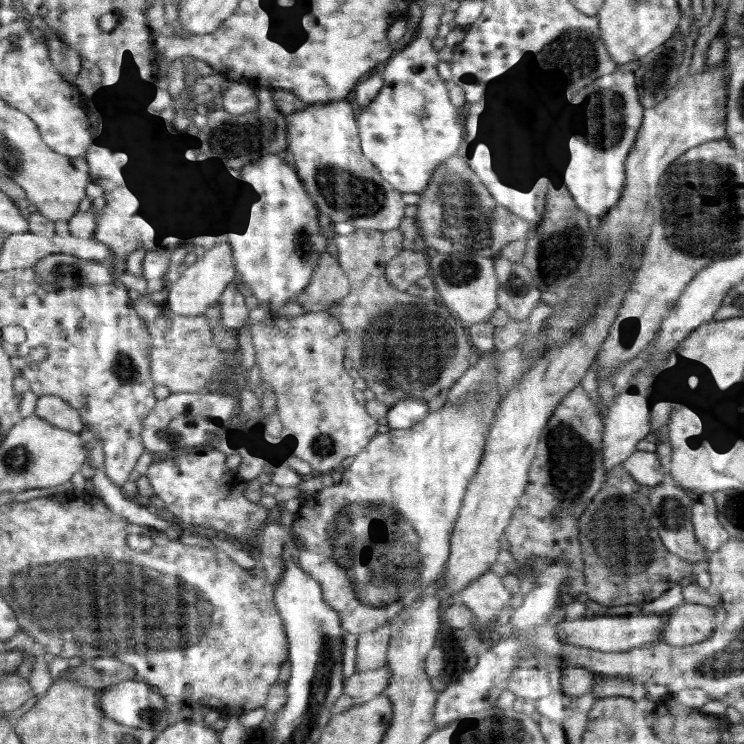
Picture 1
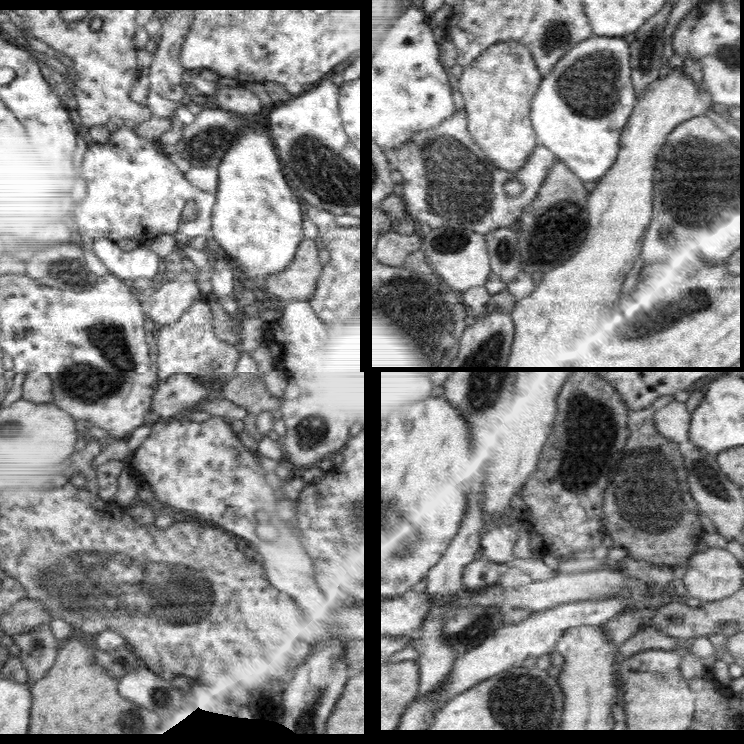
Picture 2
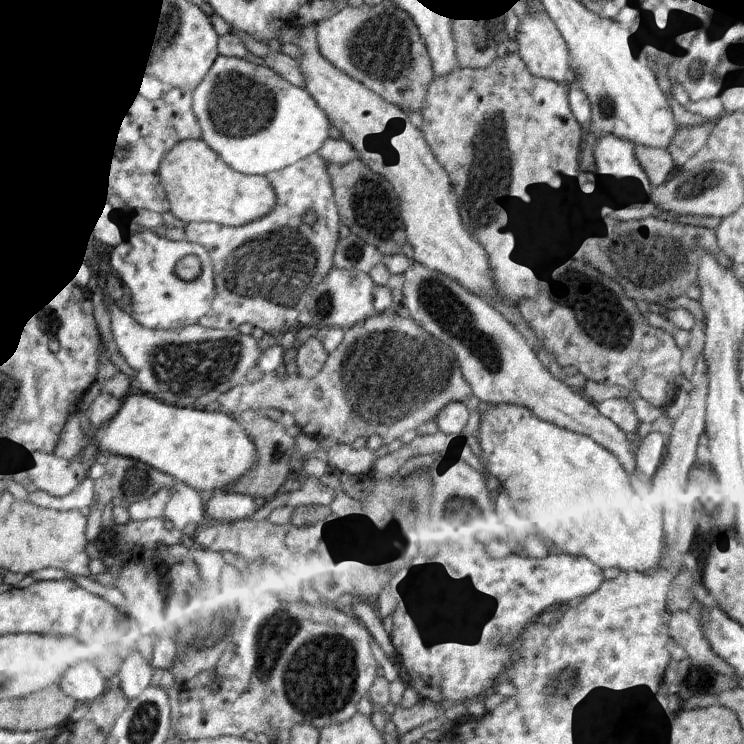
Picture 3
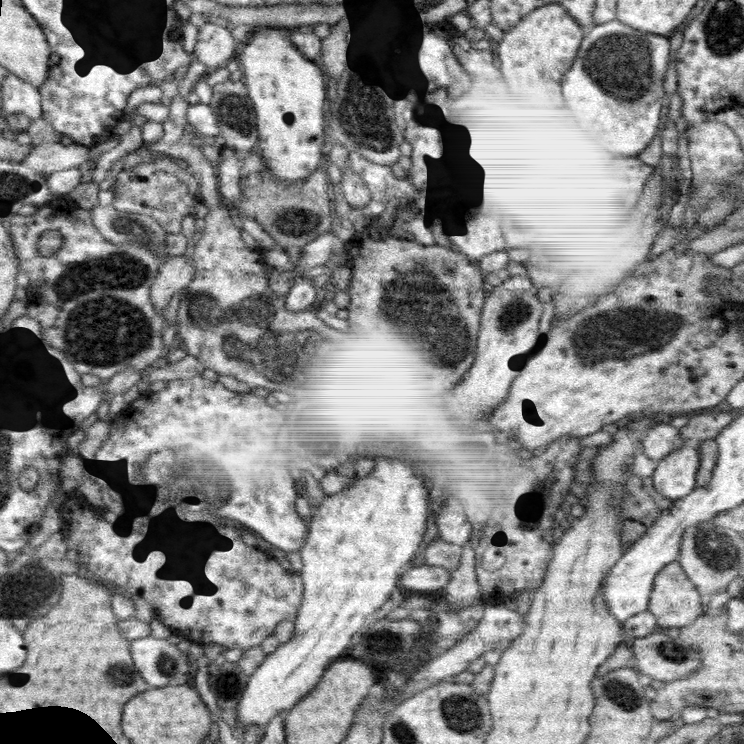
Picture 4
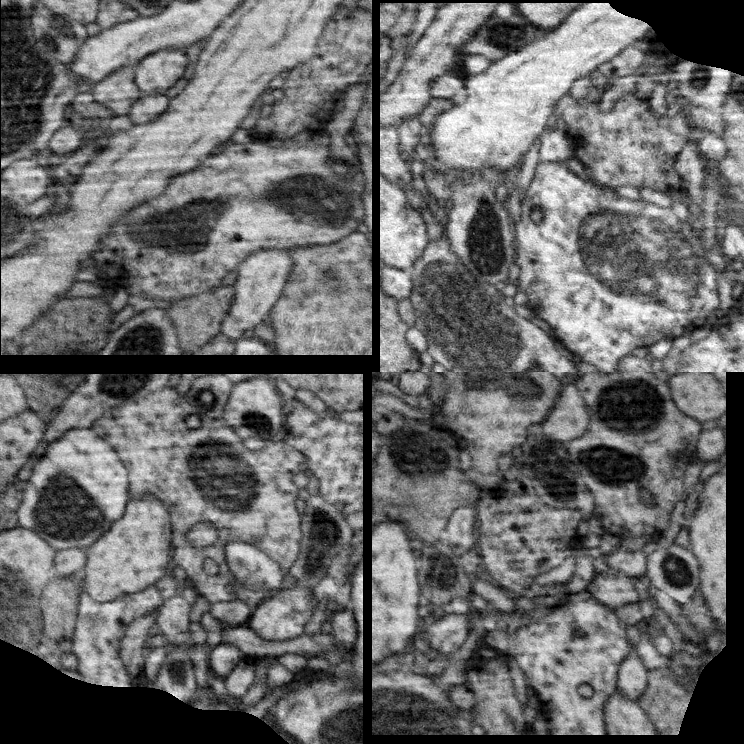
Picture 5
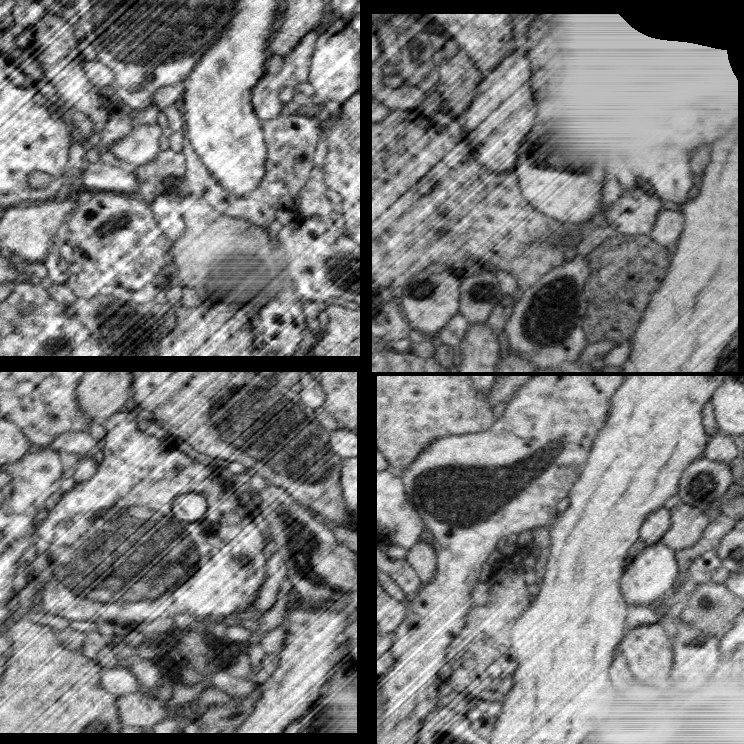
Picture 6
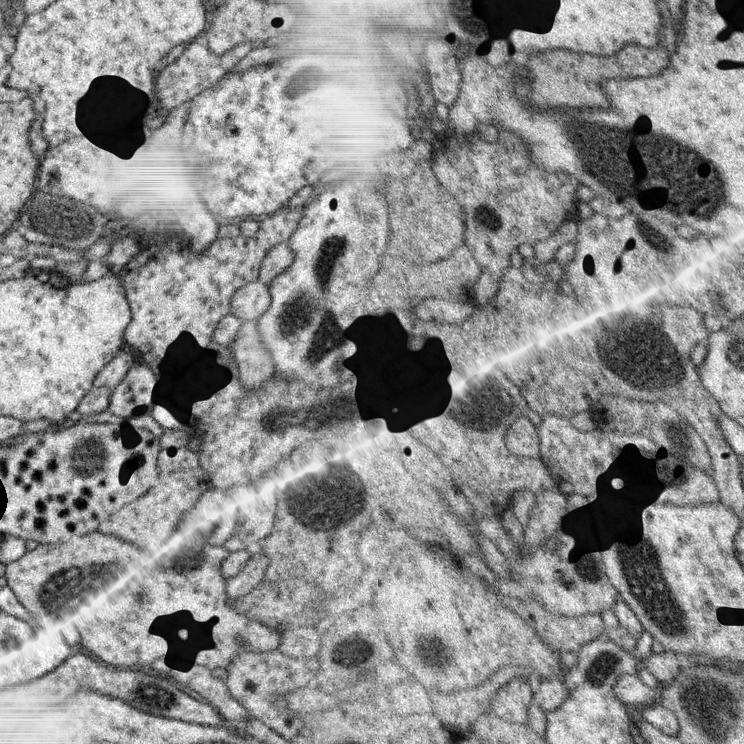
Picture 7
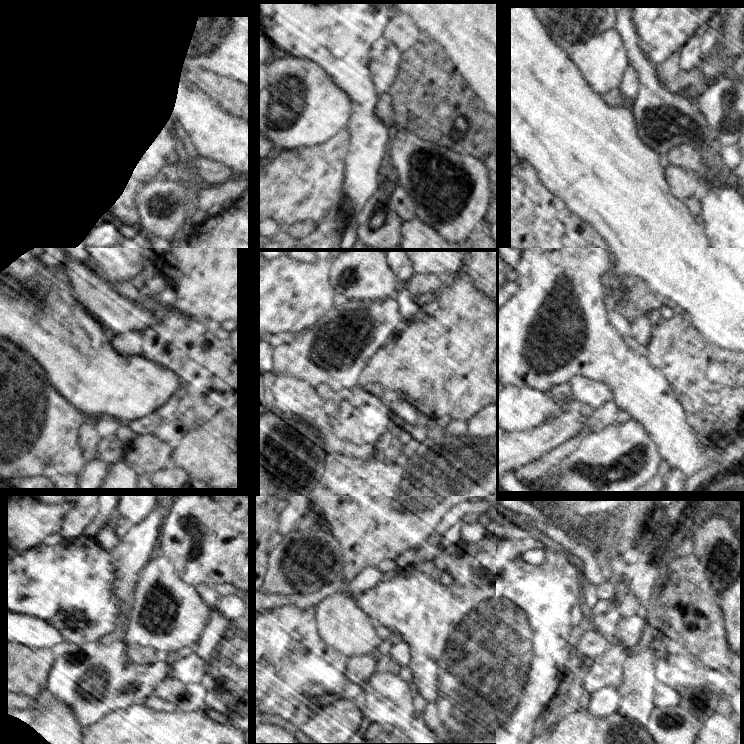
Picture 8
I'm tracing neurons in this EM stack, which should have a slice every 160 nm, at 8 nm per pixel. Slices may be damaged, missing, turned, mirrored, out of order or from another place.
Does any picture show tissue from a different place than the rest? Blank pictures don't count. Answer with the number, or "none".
7

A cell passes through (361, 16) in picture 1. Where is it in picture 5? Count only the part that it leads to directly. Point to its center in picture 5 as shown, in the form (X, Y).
(400, 727)

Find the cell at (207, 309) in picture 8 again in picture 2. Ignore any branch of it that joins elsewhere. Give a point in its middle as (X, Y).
(448, 179)

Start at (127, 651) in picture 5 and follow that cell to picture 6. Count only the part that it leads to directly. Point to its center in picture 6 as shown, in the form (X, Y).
(459, 77)

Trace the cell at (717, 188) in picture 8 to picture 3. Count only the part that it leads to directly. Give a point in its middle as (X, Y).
(618, 168)

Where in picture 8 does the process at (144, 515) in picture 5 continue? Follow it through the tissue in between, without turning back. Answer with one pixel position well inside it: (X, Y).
(216, 133)

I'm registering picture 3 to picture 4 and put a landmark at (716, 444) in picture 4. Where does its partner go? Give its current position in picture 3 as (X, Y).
(621, 143)

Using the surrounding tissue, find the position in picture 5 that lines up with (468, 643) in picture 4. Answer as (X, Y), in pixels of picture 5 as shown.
(412, 8)

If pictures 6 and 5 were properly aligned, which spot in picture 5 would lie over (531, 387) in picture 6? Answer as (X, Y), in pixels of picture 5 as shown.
(211, 274)

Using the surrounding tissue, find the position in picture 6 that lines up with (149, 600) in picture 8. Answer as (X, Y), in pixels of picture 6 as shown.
(36, 211)

